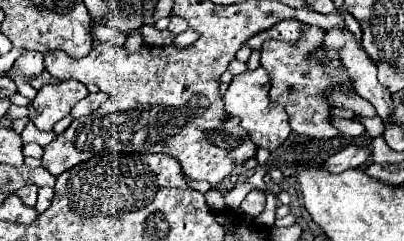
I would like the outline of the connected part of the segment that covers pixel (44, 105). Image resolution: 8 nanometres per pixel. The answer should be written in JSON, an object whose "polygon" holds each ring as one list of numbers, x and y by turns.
{"polygon":[[63,80,59,84,45,84,33,100,33,106,39,112,39,116,33,118,33,124,45,132,53,130,55,122,65,118,71,112,71,108,87,94,89,94,87,86,77,80]]}

